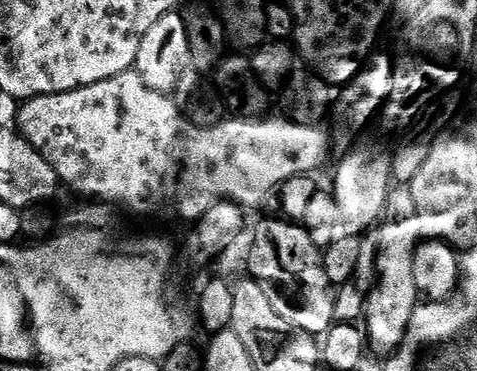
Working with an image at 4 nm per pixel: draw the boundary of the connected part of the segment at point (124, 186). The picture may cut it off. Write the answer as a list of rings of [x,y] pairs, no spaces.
[[[130,69],[109,80],[89,84],[85,88],[77,88],[73,92],[26,99],[19,107],[17,130],[35,151],[41,156],[45,156],[45,160],[49,160],[49,168],[53,168],[53,172],[57,172],[60,183],[66,189],[68,186],[73,193],[80,194],[83,198],[91,198],[87,200],[94,200],[96,203],[106,204],[108,207],[120,206],[121,209],[128,210],[131,214],[140,214],[143,218],[184,218],[187,224],[204,218],[218,202],[235,202],[244,208],[259,206],[274,190],[276,193],[289,180],[314,175],[316,173],[314,170],[321,169],[327,162],[327,153],[331,150],[331,142],[327,139],[326,132],[322,130],[324,128],[322,125],[304,126],[302,123],[290,121],[286,117],[283,119],[269,116],[264,120],[250,120],[231,116],[216,126],[203,129],[200,126],[194,126],[187,119],[187,115],[183,113],[180,103],[176,99],[174,102],[173,99],[174,97],[151,90],[143,83],[141,76],[135,73],[134,69]]]

